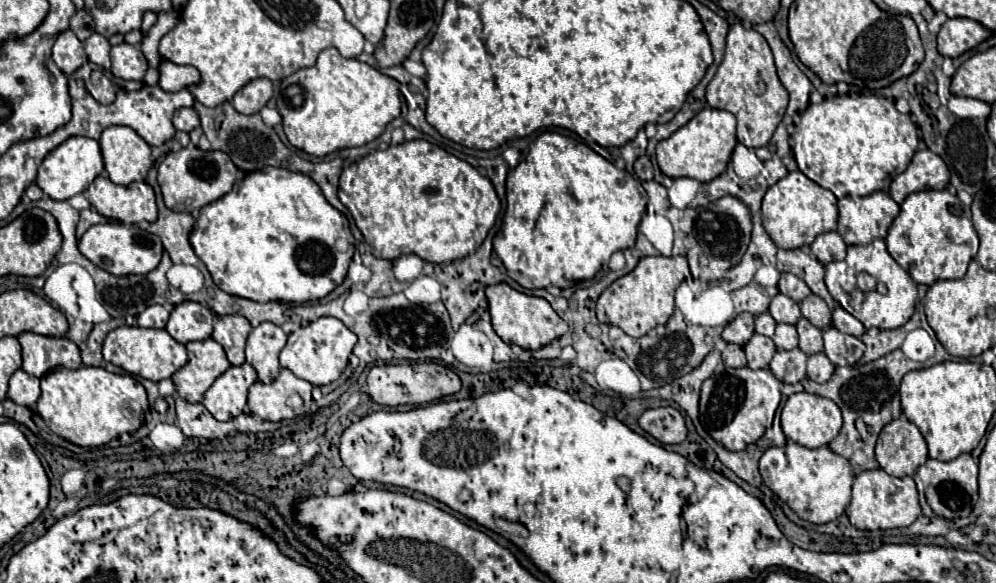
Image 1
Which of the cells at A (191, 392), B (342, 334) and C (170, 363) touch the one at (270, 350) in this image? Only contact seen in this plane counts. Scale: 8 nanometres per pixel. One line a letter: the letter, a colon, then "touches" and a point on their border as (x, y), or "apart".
A: apart
B: touches (281, 351)
C: apart

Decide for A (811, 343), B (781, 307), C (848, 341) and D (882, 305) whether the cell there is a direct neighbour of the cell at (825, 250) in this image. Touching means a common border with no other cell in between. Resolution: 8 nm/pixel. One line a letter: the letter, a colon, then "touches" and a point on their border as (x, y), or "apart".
A: apart
B: apart
C: apart
D: touches (839, 259)

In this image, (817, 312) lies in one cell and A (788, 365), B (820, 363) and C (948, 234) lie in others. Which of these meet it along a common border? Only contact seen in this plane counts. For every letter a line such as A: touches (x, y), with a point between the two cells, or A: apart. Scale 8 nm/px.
A: apart
B: apart
C: apart

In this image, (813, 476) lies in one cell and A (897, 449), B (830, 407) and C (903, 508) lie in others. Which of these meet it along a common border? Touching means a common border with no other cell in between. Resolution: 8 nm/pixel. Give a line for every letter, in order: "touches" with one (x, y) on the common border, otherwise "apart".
A: apart
B: touches (805, 446)
C: touches (850, 494)

